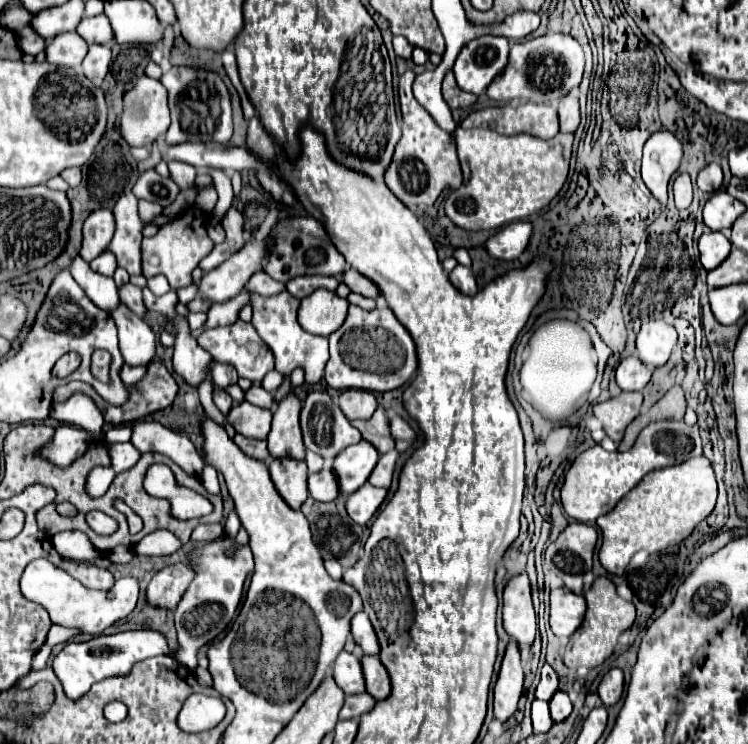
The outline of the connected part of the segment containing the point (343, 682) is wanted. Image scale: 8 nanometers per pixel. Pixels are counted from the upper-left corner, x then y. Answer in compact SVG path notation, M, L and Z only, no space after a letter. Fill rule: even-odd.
M342 651L334 663L334 681L346 695L362 693L364 689L364 673L362 673L362 663L360 657Z

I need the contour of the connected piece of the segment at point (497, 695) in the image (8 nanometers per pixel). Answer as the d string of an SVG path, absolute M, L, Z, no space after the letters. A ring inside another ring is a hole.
M512 641L506 647L498 681L494 685L494 717L498 721L504 723L514 715L518 699L522 695L522 685L524 685L524 671L520 667L520 651Z

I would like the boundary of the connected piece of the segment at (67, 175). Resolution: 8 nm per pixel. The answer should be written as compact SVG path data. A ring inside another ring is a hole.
M70 167L70 169L62 171L62 173L60 173L60 177L62 177L70 187L78 187L78 183L82 181L82 173L80 173L80 169L78 169L78 167Z

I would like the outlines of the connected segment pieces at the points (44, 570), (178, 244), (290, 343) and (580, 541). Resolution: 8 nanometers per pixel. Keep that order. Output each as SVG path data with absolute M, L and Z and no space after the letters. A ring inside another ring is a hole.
M35 559L28 563L22 573L22 593L26 599L32 599L48 609L48 615L54 625L78 629L82 635L100 635L114 621L132 613L136 605L136 595L140 593L140 581L136 577L118 579L110 591L90 591L84 589L76 579L72 579L66 571L56 567L46 559Z
M192 205L186 211L182 211L176 219L172 219L172 223L158 229L154 237L144 237L142 240L142 275L150 279L162 273L168 279L172 289L192 285L192 271L198 267L200 259L204 259L214 247L214 241L208 237L208 231L206 231L206 221L208 221L208 213L198 211L198 207Z
M285 289L272 297L250 293L250 303L252 303L252 323L276 357L276 371L282 375L290 375L296 367L300 367L304 369L304 377L308 385L318 383L322 379L322 371L328 359L328 339L320 335L312 335L300 327L296 317L300 299L292 297Z
M570 523L546 549L546 565L574 593L582 593L582 579L584 573L592 569L596 541L598 533L594 527L584 523Z

